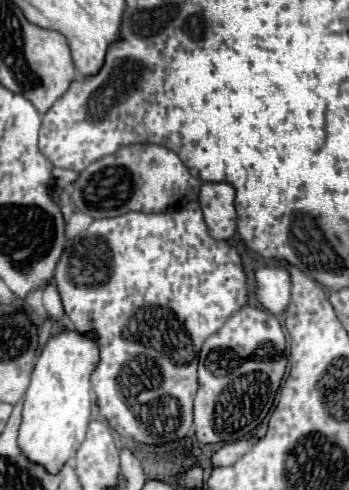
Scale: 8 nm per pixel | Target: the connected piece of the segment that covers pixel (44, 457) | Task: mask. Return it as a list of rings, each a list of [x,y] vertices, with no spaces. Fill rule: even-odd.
[[[62,329],[52,335],[38,355],[38,361],[32,371],[32,383],[24,395],[22,425],[18,433],[18,445],[30,461],[46,465],[50,473],[74,459],[74,453],[86,437],[86,429],[92,413],[92,395],[90,395],[90,375],[100,361],[98,335],[96,331],[80,333],[74,329]]]

